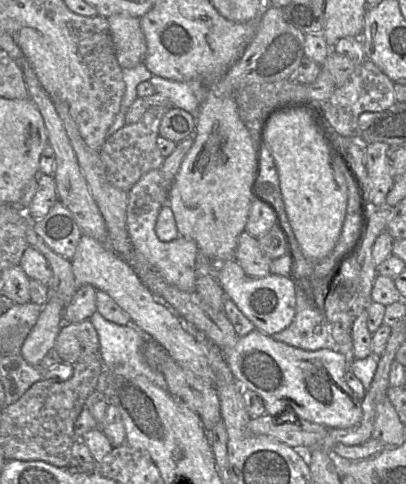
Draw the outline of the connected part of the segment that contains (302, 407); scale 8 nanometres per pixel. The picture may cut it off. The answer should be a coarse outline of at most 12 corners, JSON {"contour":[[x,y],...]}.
{"contour":[[255,329],[222,352],[265,413],[333,429],[362,419],[332,346]]}

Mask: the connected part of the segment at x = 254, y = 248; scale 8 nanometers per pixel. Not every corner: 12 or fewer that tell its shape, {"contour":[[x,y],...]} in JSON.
{"contour":[[247,232],[234,260],[253,278],[270,275],[270,259]]}

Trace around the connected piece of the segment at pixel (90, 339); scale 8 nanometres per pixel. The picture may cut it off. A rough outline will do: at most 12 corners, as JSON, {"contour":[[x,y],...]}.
{"contour":[[89,319],[63,323],[54,344],[75,365],[99,351]]}

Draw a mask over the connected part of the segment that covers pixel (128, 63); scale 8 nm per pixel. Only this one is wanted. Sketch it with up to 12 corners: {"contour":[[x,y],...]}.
{"contour":[[107,18],[122,69],[144,62],[140,18]]}

